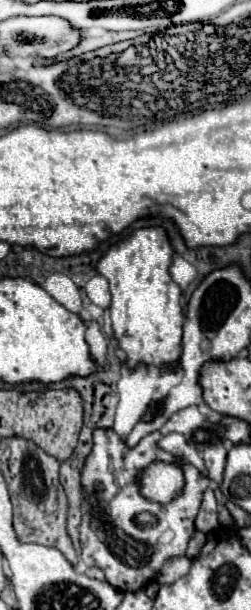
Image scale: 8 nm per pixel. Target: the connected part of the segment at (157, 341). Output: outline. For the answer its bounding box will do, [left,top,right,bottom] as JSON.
[96,228,184,372]

